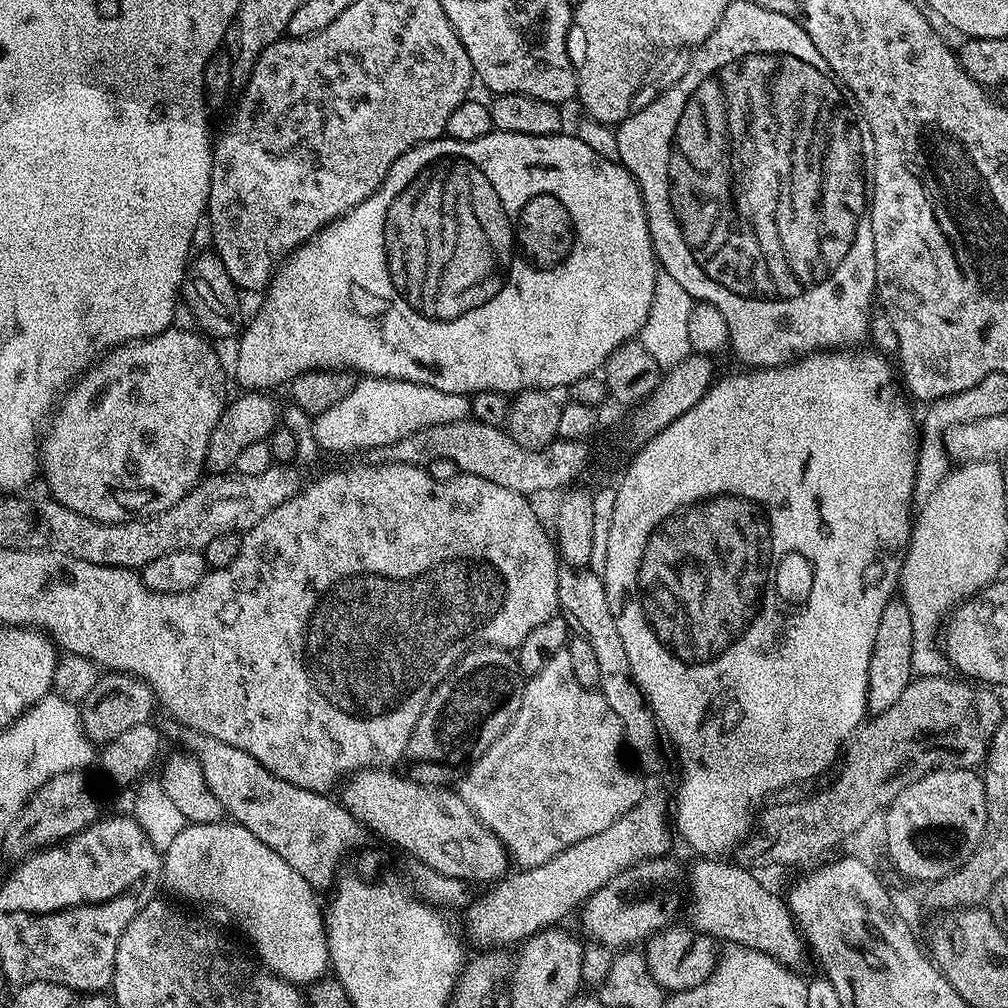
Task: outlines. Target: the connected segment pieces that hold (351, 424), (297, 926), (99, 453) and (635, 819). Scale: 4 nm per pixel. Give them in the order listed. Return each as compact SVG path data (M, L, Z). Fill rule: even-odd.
M364 376L357 379L354 390L342 398L338 406L330 406L315 417L318 446L325 452L367 453L370 448L396 444L398 438L422 430L426 426L442 426L446 422L469 419L468 396L434 390L425 384L391 380L385 376Z
M235 822L188 824L174 838L170 847L162 852L162 859L163 887L169 888L174 895L205 908L200 910L207 913L217 925L233 924L234 927L241 928L245 938L252 943L251 951L268 971L297 986L311 985L329 971L328 939L324 929L322 904L316 901L317 893L306 882L306 878L298 874L298 870L290 870L290 865L278 858L278 854L274 854L266 842L254 838L250 830Z
M173 326L167 332L152 336L149 340L133 340L131 344L120 344L112 351L104 353L79 381L68 389L59 401L58 411L51 417L52 429L43 433L38 444L38 455L42 461L42 480L44 476L49 490L52 491L49 492L51 499L91 520L121 524L127 520L139 520L142 516L153 516L174 506L200 483L206 472L206 450L210 446L210 434L214 434L214 426L218 426L218 418L226 407L224 368L220 365L220 356L207 344L209 341L203 335L200 336L183 332L179 326Z
M651 796L640 800L638 806L618 818L618 822L606 826L602 834L594 834L594 838L582 838L582 842L566 846L566 850L554 854L554 858L542 862L542 866L513 871L493 887L497 887L493 892L477 900L475 897L467 905L468 913L464 916L464 924L468 927L467 939L484 944L480 946L519 945L535 932L559 925L567 912L575 913L585 900L602 890L602 886L606 886L606 882L613 880L619 872L633 868L644 860L668 856L674 832L669 817L667 820L664 815L667 812L669 815L670 808L658 797Z

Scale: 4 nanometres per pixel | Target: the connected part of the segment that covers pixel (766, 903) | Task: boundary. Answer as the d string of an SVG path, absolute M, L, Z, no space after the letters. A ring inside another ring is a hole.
M700 858L697 864L687 869L686 892L692 895L692 920L691 927L697 932L706 932L717 941L729 940L729 945L742 948L753 948L764 952L768 956L774 956L785 966L796 966L796 963L806 956L806 943L799 928L796 927L796 920L792 917L791 910L787 903L780 900L755 876L755 871L741 866L739 863L727 864L724 858Z

